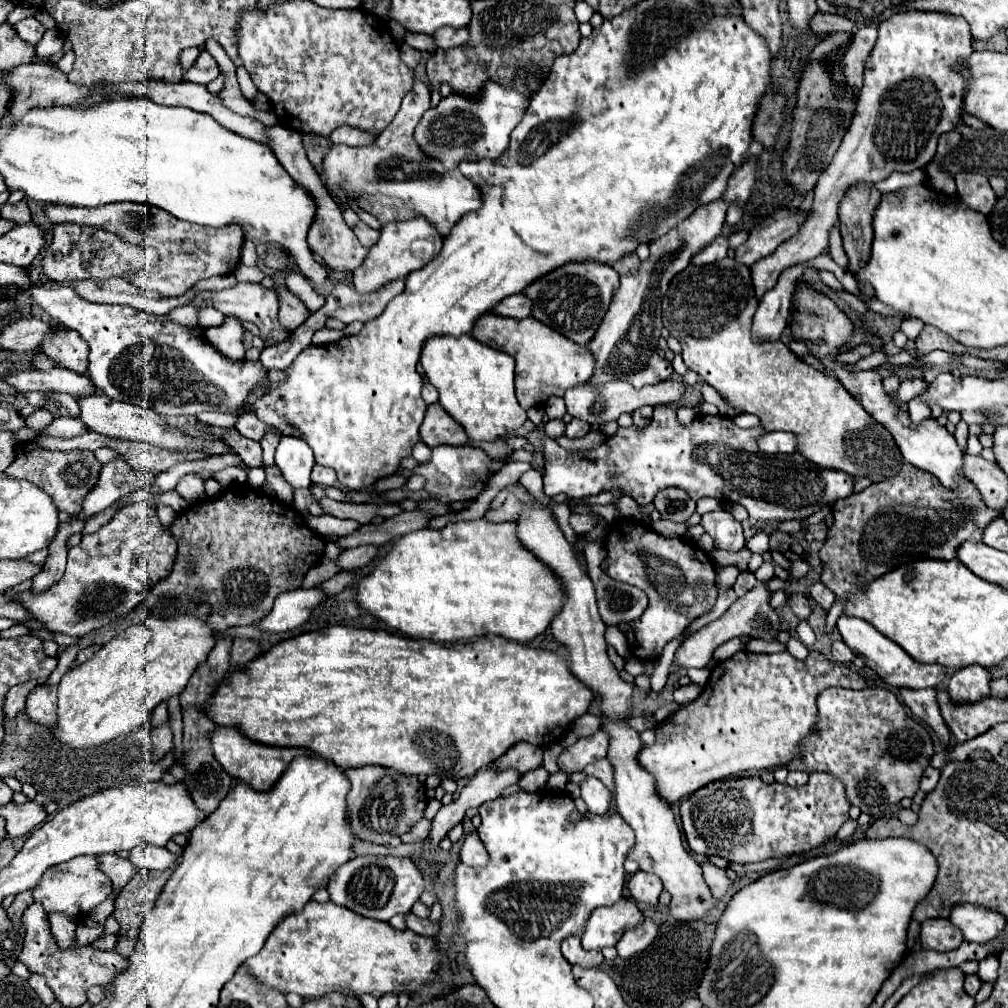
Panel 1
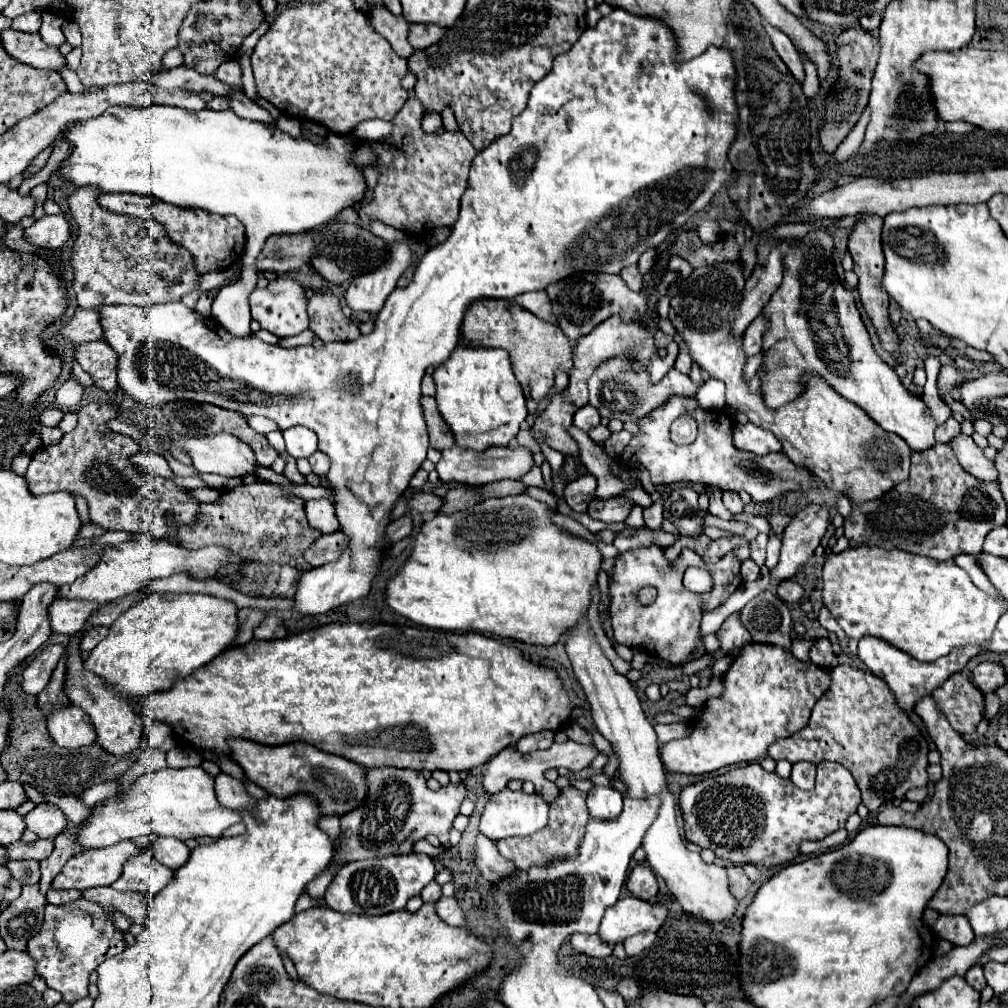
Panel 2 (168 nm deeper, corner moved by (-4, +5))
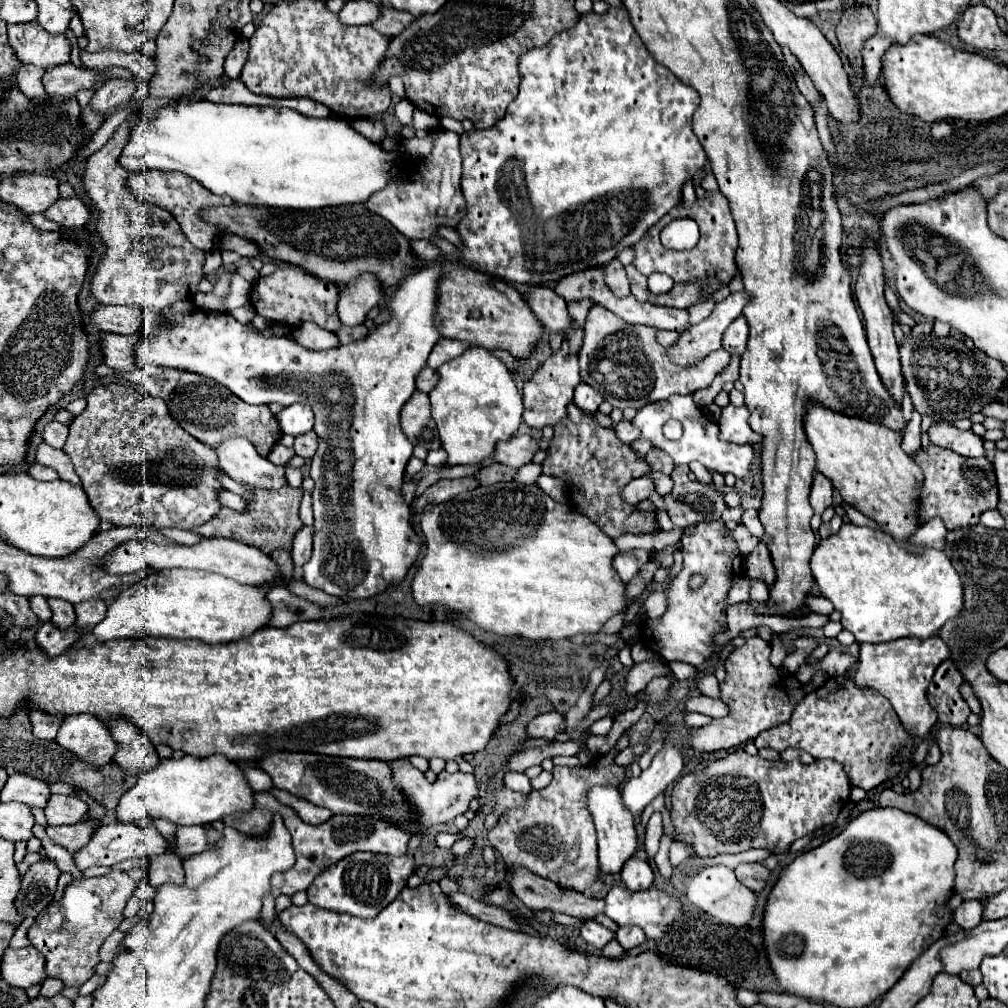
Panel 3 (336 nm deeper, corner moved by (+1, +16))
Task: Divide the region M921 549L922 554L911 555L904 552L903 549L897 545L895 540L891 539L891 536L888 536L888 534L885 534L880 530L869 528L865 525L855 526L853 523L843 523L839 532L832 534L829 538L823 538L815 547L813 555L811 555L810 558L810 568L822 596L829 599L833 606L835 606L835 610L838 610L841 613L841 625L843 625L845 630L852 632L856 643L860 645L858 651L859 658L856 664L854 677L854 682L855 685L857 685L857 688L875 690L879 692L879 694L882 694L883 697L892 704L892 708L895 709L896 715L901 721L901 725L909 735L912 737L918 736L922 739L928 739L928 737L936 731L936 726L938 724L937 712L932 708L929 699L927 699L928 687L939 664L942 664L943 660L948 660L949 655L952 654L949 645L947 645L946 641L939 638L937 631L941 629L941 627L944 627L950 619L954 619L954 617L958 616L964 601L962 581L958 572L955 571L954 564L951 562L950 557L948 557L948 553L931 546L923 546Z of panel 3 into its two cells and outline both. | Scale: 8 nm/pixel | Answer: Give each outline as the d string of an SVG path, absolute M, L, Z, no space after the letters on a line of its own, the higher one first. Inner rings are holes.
M844 524L839 529L839 532L832 534L829 538L823 538L819 544L815 547L813 555L810 558L810 568L813 572L813 577L819 590L826 599L829 599L835 610L841 613L841 625L845 630L852 632L855 637L856 643L859 645L863 643L880 644L883 642L891 642L898 640L899 638L915 637L916 639L925 640L929 636L937 635L937 631L944 627L950 619L958 616L961 607L963 607L963 586L961 578L958 572L955 571L954 564L951 562L950 557L946 551L933 548L931 546L923 546L922 554L911 555L904 552L900 546L897 545L895 540L891 539L891 536L881 532L880 530L869 528L868 526L861 525L855 526L855 524Z
M933 635L925 640L906 637L880 644L863 643L859 647L854 677L857 688L875 690L882 694L892 704L909 735L928 739L936 731L938 715L927 699L927 691L939 664L948 660L952 654L949 645L939 635Z

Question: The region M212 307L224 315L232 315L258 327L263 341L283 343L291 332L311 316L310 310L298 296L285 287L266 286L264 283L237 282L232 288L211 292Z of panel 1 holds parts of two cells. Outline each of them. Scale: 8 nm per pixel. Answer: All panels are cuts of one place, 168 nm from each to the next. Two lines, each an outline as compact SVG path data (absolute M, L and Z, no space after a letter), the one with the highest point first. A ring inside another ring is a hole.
M237 282L232 288L211 292L211 298L212 307L216 311L236 316L243 322L257 326L265 343L269 341L283 343L291 334L279 320L279 296L273 286L266 286L264 283Z
M275 287L279 296L279 320L290 333L304 324L311 316L310 310L298 296L285 287Z

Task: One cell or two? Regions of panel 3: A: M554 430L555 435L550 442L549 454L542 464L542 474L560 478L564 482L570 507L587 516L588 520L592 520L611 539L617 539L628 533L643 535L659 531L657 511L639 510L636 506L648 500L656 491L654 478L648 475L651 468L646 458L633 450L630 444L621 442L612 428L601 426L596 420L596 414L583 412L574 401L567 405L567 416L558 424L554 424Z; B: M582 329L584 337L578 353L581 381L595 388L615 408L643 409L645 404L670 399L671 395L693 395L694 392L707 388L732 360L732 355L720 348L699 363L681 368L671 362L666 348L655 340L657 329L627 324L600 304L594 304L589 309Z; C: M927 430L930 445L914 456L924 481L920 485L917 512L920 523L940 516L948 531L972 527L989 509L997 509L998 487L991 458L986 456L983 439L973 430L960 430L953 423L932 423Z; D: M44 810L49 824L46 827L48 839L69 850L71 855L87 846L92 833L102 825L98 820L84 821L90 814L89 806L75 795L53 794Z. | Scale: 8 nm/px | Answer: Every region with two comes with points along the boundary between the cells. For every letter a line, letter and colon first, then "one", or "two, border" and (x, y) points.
A: two, border (647, 475), (644, 474), (631, 479), (622, 488), (622, 496), (629, 503), (635, 505)
B: one
C: two, border (930, 444), (933, 443), (946, 447), (963, 456), (972, 458), (985, 456)
D: two, border (83, 821), (66, 824), (49, 825)

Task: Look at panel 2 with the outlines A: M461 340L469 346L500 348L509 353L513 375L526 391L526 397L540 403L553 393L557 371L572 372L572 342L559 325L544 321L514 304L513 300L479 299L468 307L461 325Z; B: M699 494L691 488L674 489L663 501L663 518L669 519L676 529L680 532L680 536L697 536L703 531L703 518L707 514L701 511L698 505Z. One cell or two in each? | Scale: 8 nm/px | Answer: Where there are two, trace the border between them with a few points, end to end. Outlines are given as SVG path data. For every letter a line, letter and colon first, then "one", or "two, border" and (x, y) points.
A: one
B: one

